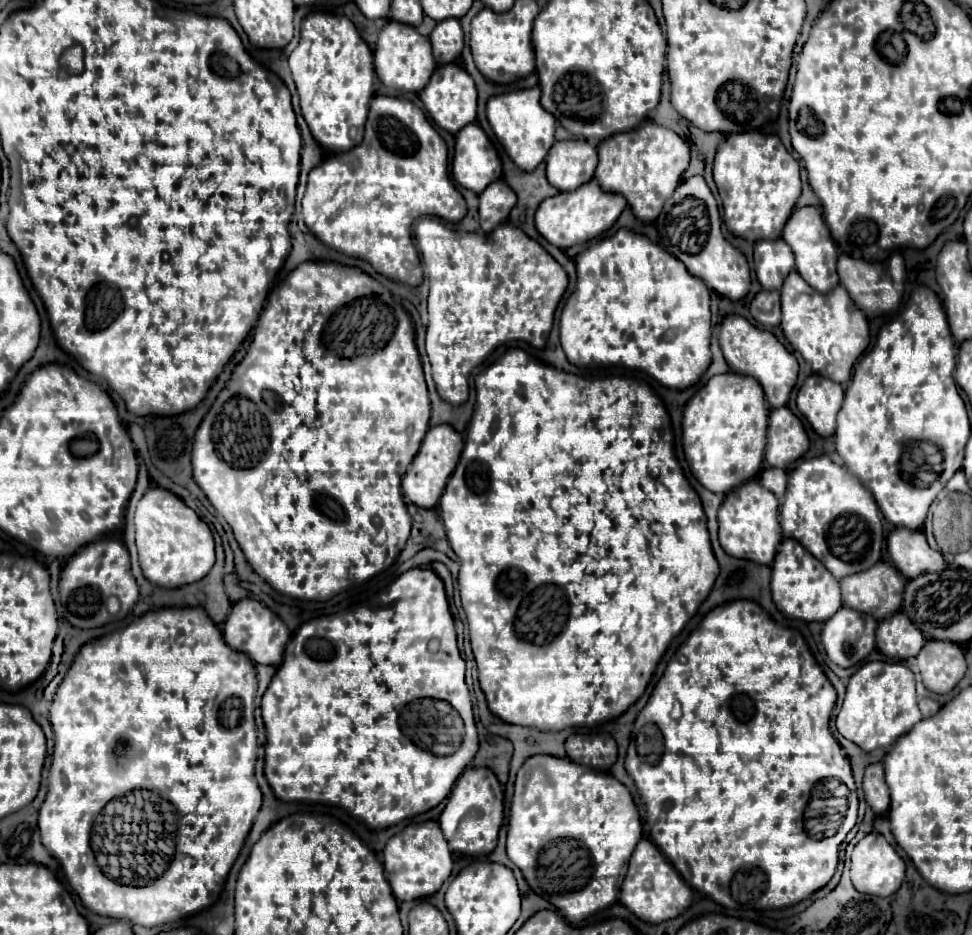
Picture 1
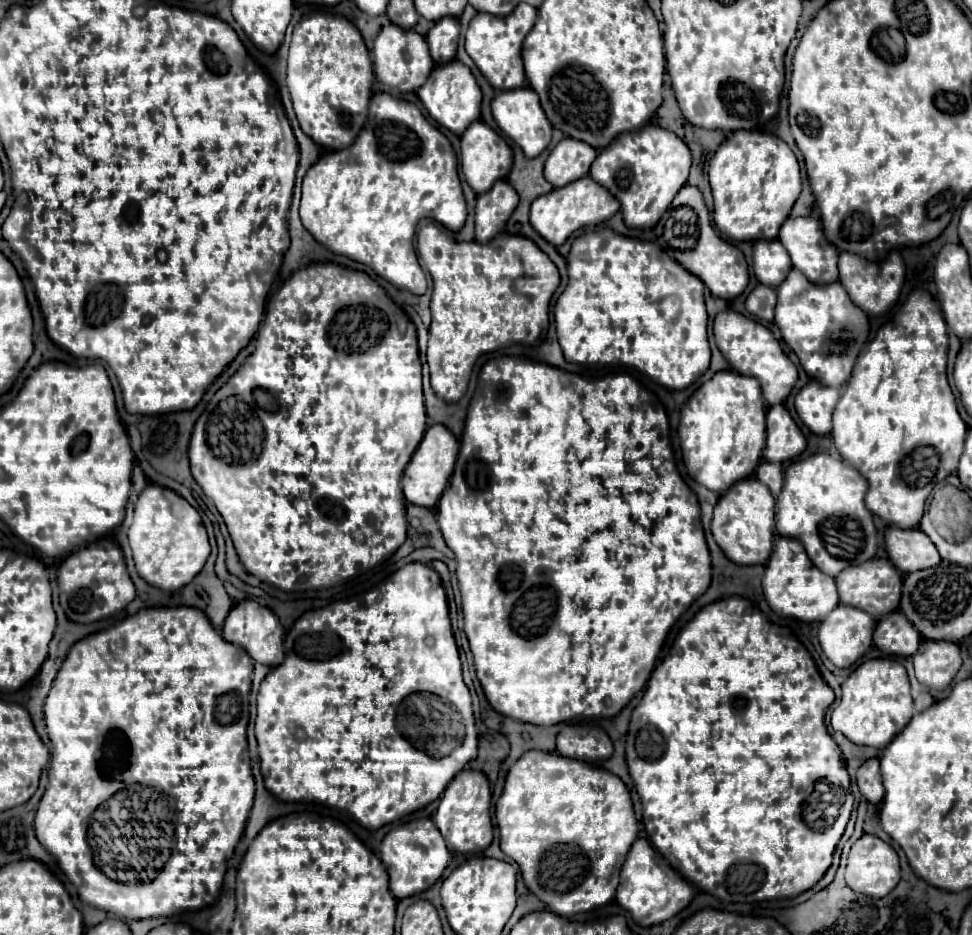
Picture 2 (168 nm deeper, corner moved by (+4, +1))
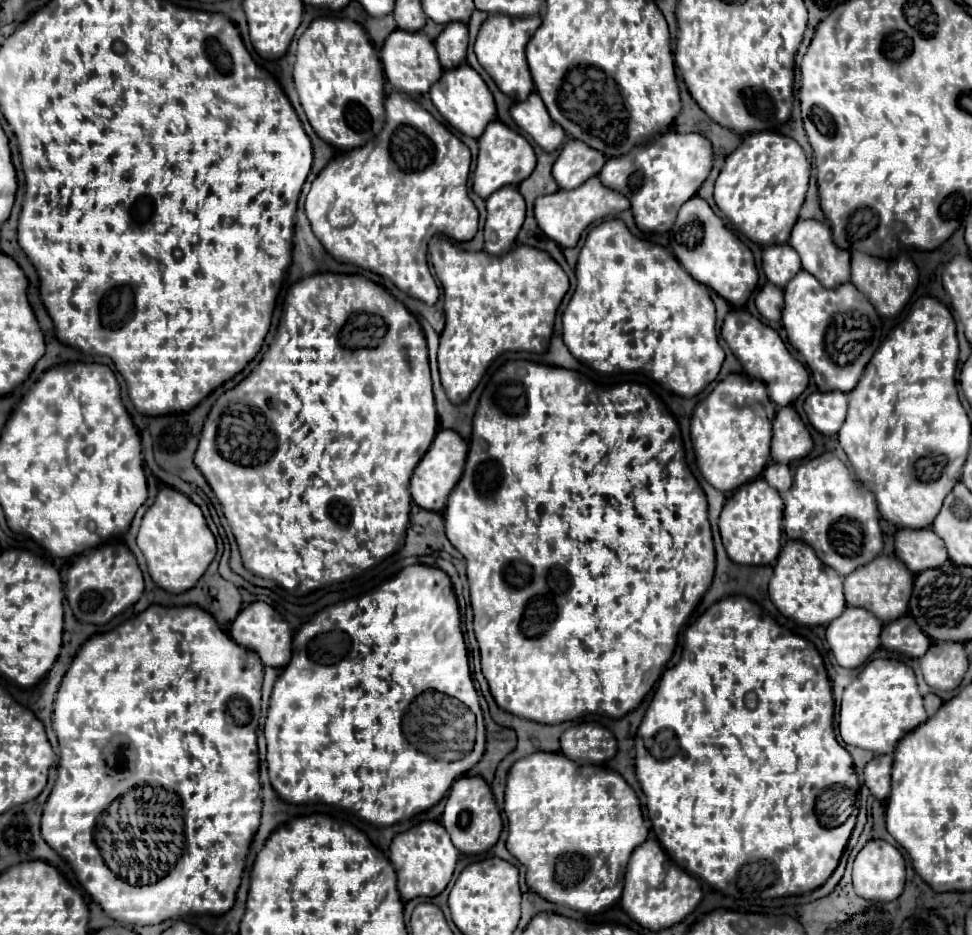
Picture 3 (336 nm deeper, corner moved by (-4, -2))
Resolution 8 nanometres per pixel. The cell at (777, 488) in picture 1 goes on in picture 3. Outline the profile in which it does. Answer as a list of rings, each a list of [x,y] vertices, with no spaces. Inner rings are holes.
[[[770,462],[764,470],[764,480],[774,486],[780,494],[784,494],[790,486],[792,486],[792,474],[790,468],[786,464],[778,464],[778,462]]]

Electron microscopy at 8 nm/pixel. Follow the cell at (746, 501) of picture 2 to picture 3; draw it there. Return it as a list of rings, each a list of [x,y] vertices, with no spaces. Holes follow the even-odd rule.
[[[756,478],[742,484],[724,504],[720,514],[720,534],[722,544],[730,560],[738,564],[772,564],[780,552],[782,540],[782,512],[784,502],[776,488],[772,488],[764,478]]]

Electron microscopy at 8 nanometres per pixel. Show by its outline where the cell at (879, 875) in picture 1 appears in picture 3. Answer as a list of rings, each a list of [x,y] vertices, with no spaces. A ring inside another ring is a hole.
[[[870,840],[856,856],[854,860],[854,868],[852,868],[852,882],[854,882],[854,890],[860,898],[866,900],[880,900],[880,902],[892,902],[896,900],[902,890],[904,890],[904,858],[898,852],[898,848],[894,848],[892,844],[884,842],[884,840]]]

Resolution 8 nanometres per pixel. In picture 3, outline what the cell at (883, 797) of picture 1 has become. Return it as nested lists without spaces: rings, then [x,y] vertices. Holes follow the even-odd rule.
[[[892,754],[874,756],[864,770],[864,782],[870,788],[870,794],[886,800],[890,794],[890,772],[892,772]]]

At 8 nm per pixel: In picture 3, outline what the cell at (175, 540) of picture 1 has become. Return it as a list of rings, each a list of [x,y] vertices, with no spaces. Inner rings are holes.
[[[168,486],[158,492],[156,502],[142,518],[138,548],[146,558],[152,580],[170,594],[182,594],[190,590],[216,556],[216,540],[206,526],[202,510],[188,496]]]

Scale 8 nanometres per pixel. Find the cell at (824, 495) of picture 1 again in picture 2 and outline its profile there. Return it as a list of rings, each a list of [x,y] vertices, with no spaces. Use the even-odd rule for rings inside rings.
[[[828,453],[794,461],[786,469],[780,503],[776,501],[776,531],[782,537],[802,541],[812,563],[822,573],[836,577],[842,569],[862,565],[876,555],[876,527],[872,513],[864,505],[866,491],[868,481],[854,467],[832,459]]]

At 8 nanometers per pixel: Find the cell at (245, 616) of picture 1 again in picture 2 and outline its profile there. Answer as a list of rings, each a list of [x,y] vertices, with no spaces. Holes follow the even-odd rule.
[[[240,601],[232,607],[230,615],[226,617],[222,635],[228,643],[234,643],[242,649],[248,651],[248,655],[268,667],[276,667],[280,665],[280,661],[284,661],[284,647],[282,647],[282,639],[284,639],[284,627],[280,625],[278,617],[268,609],[258,605],[256,601]]]

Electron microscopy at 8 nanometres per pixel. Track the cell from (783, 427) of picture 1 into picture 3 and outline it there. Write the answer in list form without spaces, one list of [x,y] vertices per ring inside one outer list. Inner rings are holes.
[[[780,408],[774,418],[772,428],[772,460],[774,462],[792,462],[806,458],[812,450],[812,438],[802,422],[800,414],[792,408]]]

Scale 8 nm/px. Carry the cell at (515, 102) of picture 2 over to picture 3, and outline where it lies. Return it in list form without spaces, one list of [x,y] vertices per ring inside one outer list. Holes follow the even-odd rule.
[[[532,92],[528,100],[514,104],[510,114],[516,120],[516,124],[522,130],[526,130],[546,152],[554,152],[566,136],[564,128],[556,126],[554,120],[550,118],[538,92]]]

